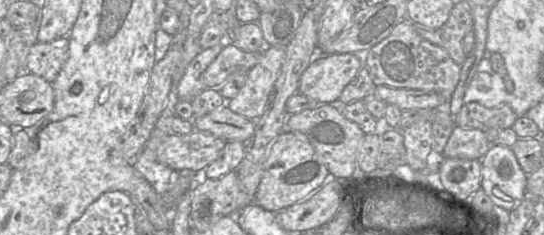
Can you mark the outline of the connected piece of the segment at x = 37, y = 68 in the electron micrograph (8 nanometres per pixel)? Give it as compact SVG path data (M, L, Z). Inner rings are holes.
M68 36L45 43L36 42L28 54L26 69L52 84L68 58Z

